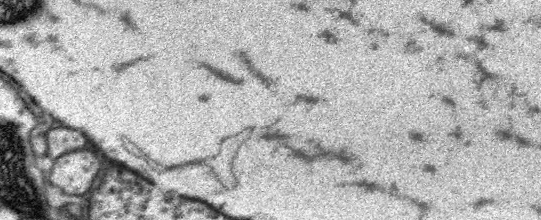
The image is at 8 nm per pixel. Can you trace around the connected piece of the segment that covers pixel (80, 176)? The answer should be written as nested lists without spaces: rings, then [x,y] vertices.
[[[73,150],[54,159],[47,178],[67,195],[83,195],[91,188],[99,170],[101,160],[92,151]]]

